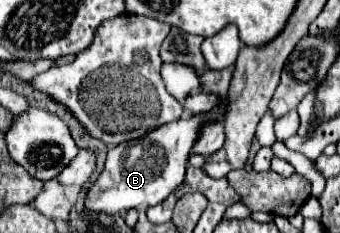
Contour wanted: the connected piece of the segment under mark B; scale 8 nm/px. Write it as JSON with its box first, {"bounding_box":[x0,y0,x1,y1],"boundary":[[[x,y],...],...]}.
{"bounding_box":[85,101,225,215],"boundary":[[[225,101],[217,109],[205,115],[161,125],[159,129],[141,137],[139,141],[127,141],[111,147],[105,161],[105,169],[91,189],[91,201],[85,199],[87,209],[105,211],[113,215],[113,213],[125,213],[139,205],[149,207],[161,203],[169,193],[173,193],[183,183],[187,159],[191,155],[191,147],[197,141],[199,129],[203,127],[205,121],[211,119],[215,121],[223,109],[225,109]]]}

